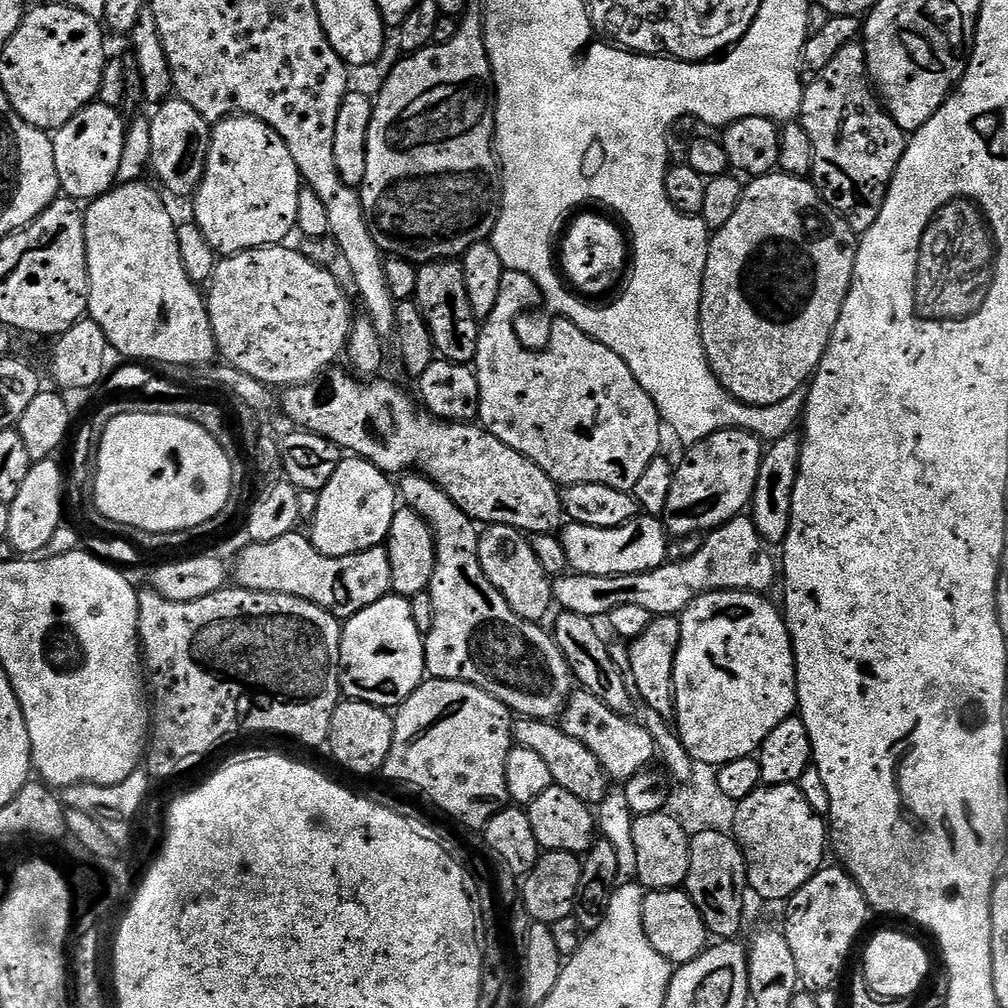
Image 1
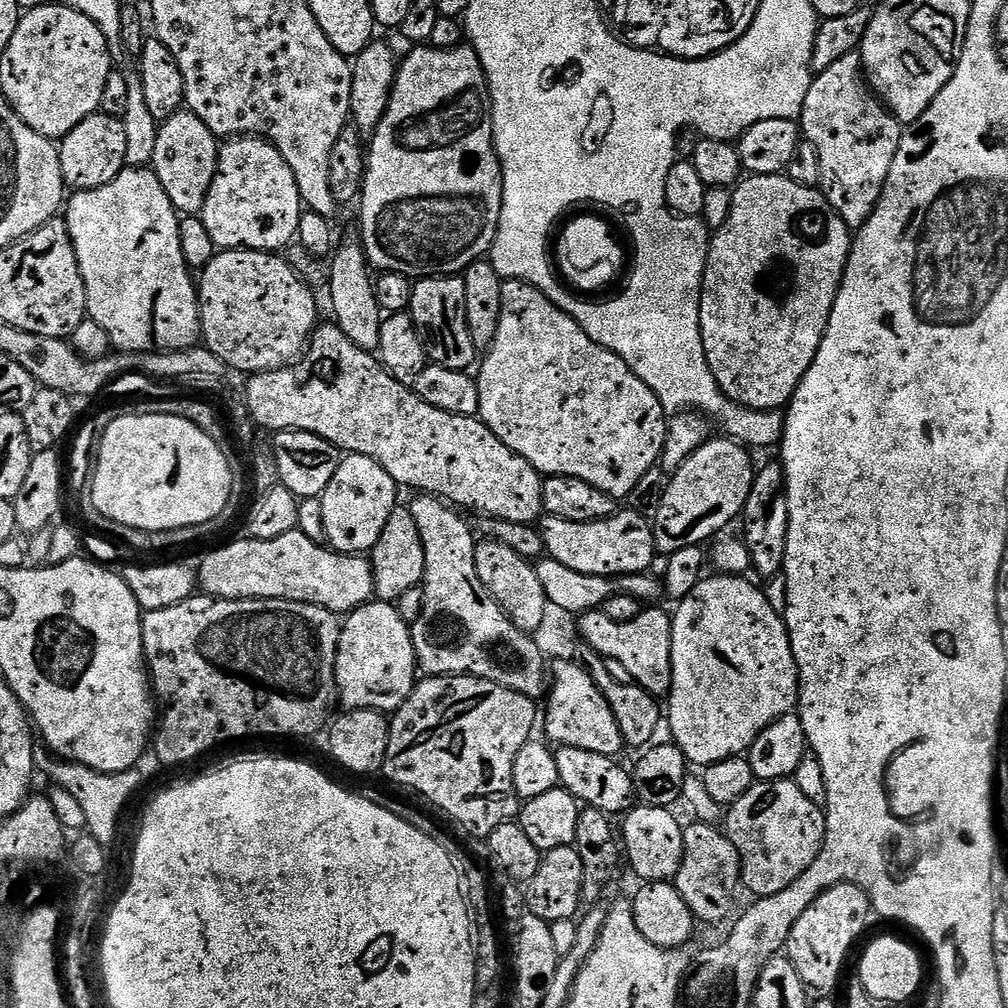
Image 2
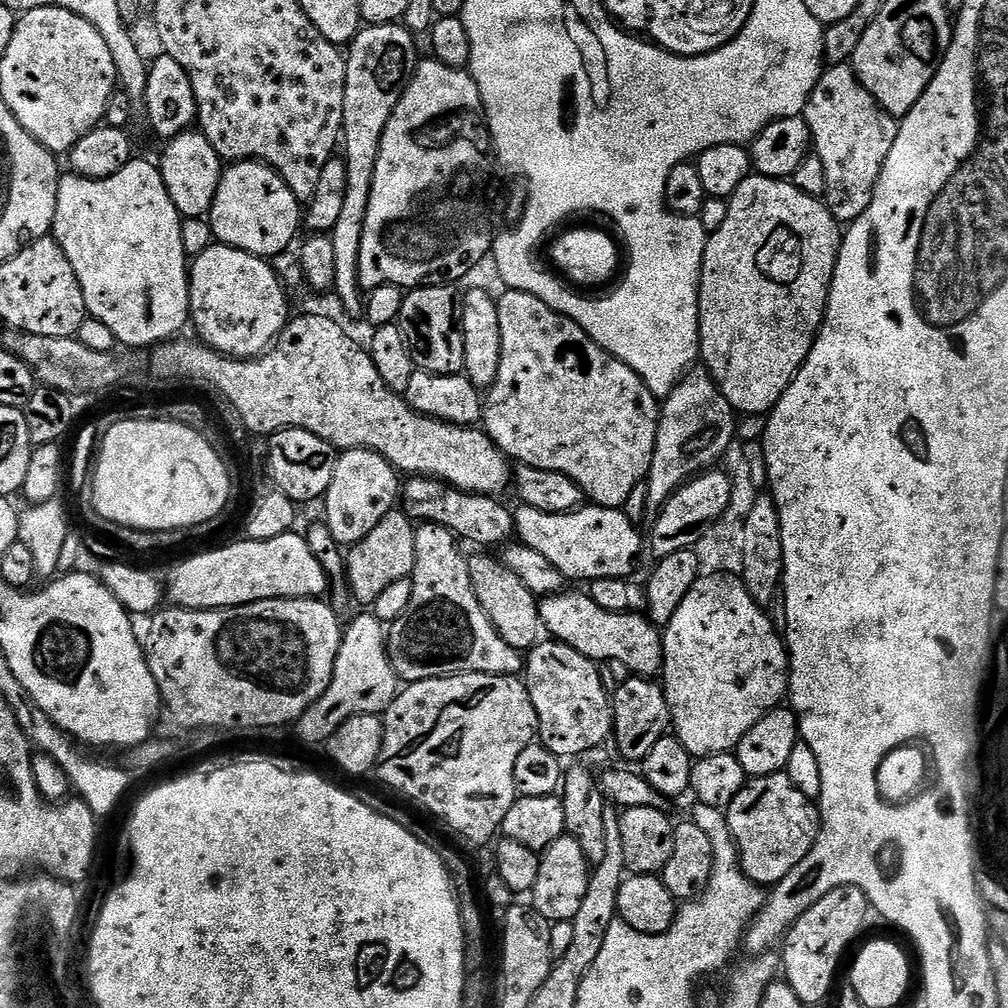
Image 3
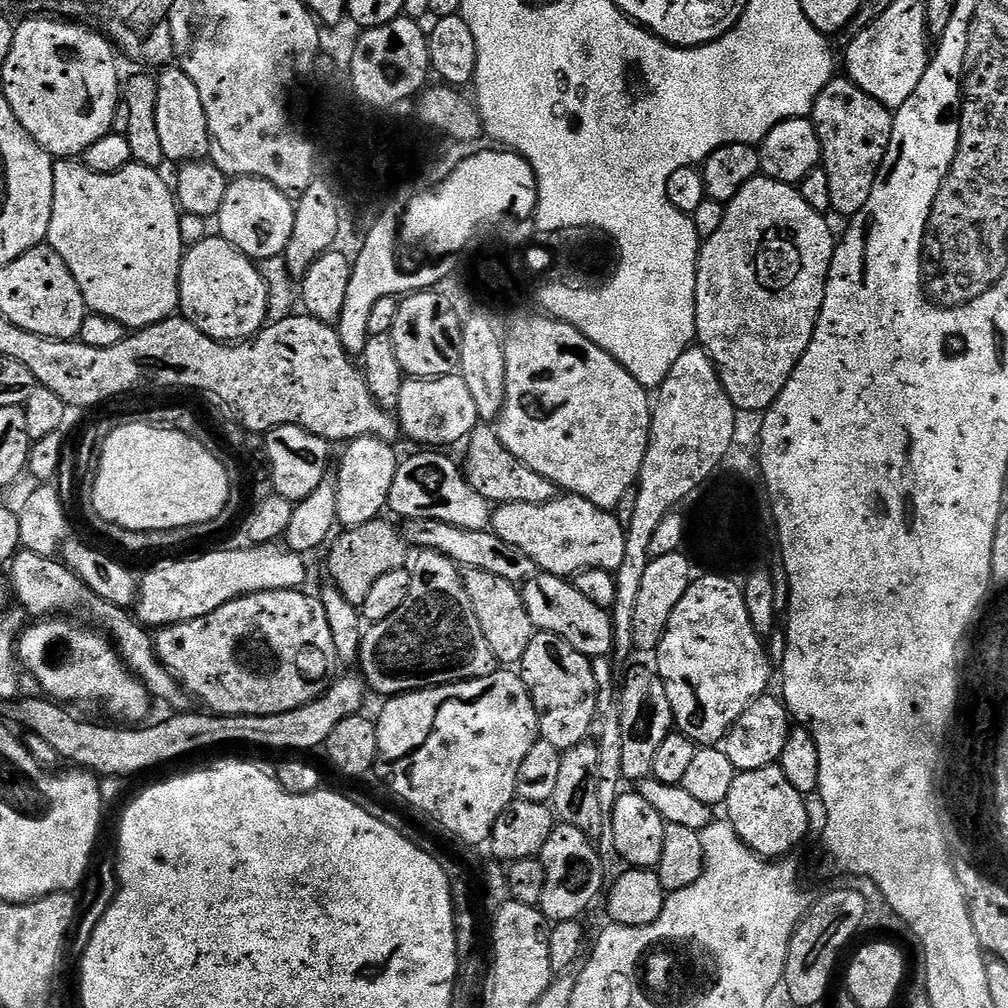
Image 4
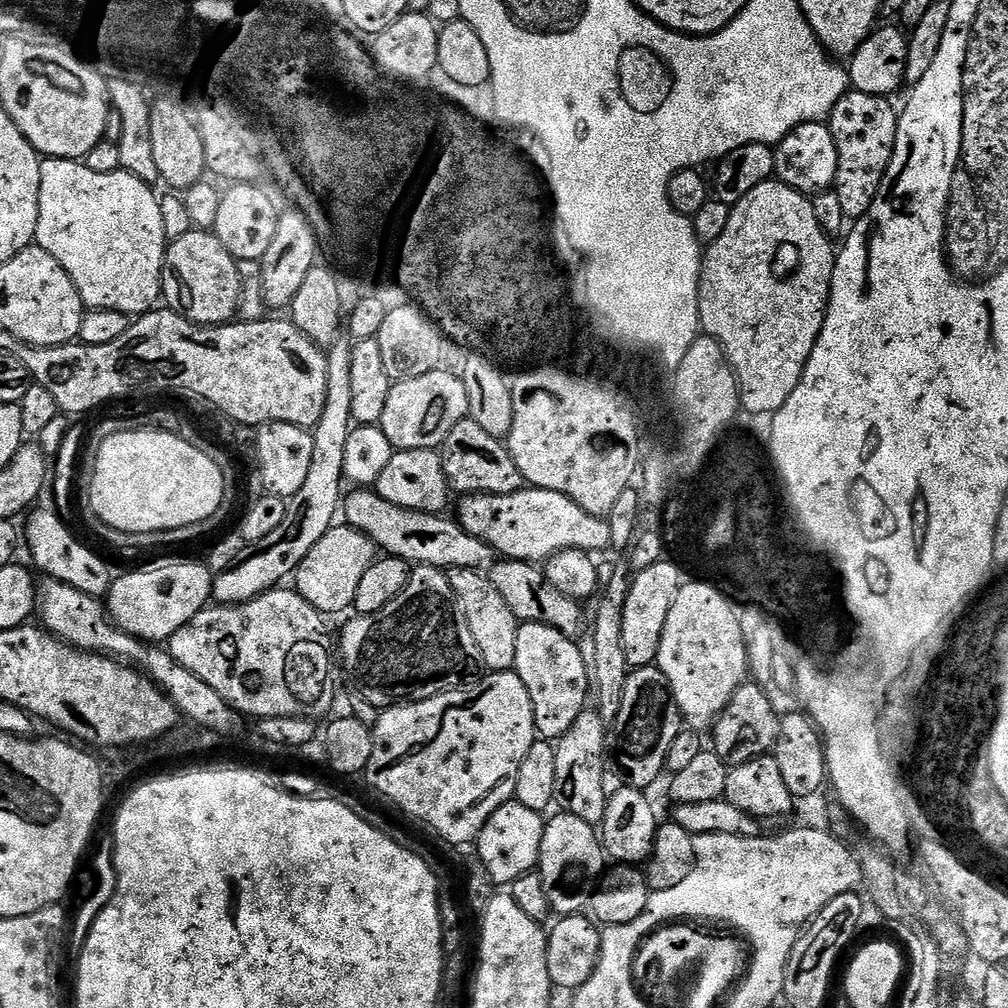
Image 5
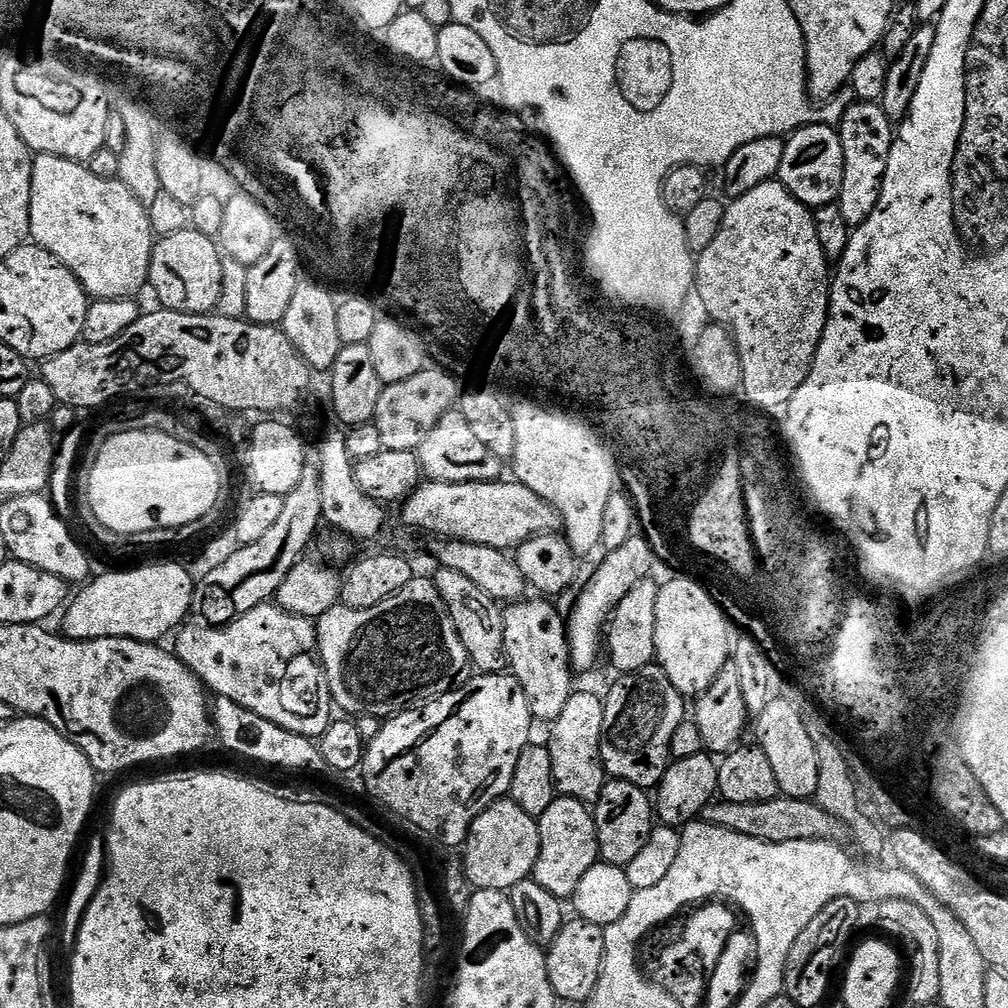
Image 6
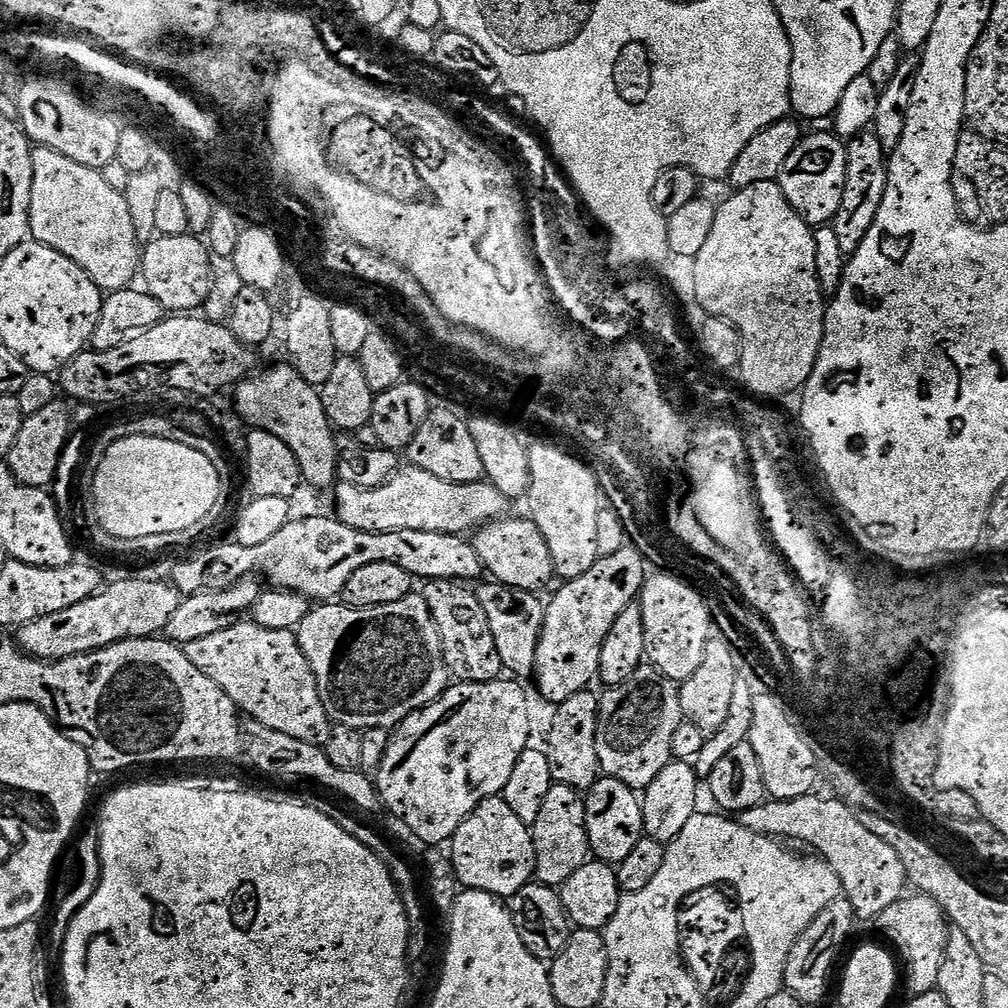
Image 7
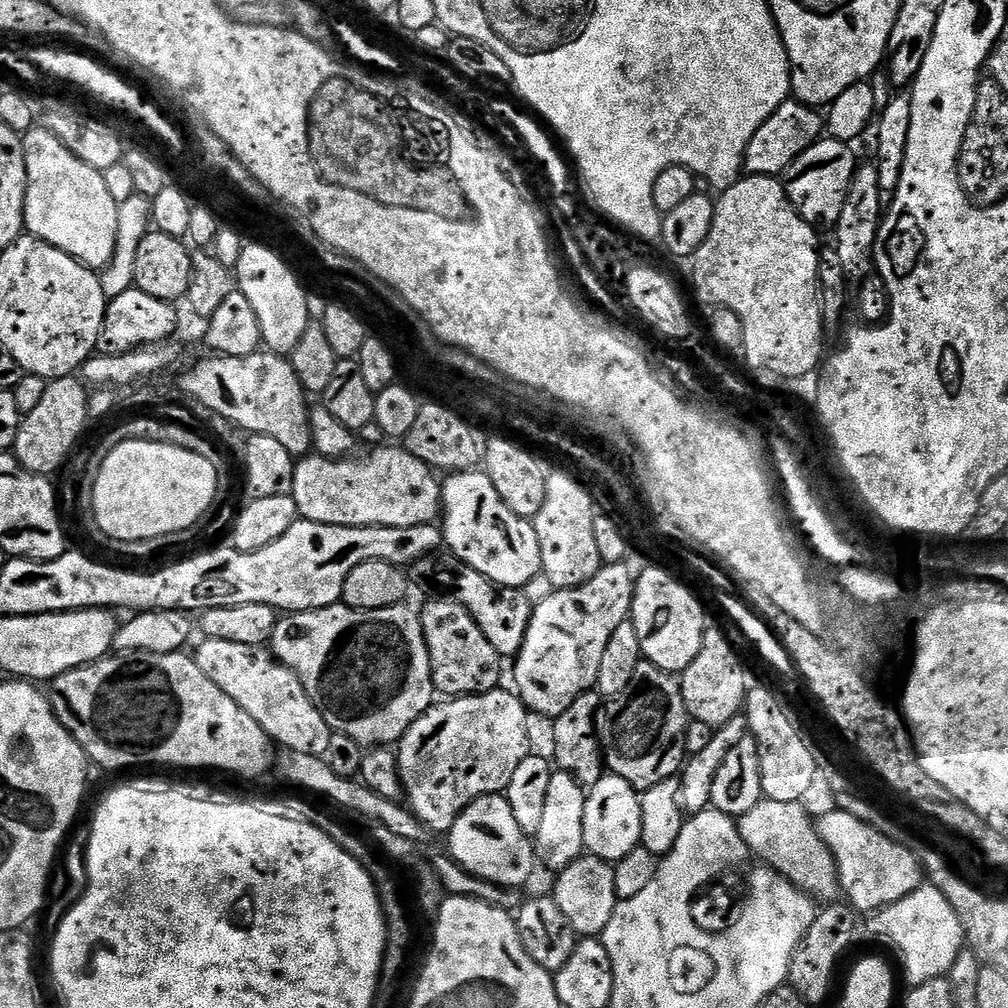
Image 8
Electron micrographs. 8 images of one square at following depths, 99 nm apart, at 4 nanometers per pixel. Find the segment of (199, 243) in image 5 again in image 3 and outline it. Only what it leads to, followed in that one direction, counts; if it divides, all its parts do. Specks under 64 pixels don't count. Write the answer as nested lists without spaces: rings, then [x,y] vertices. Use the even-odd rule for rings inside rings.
[[[214,242],[202,254],[191,261],[188,274],[188,289],[190,290],[191,323],[196,324],[195,335],[203,343],[224,356],[234,356],[237,360],[250,360],[254,356],[262,356],[275,345],[280,333],[288,324],[288,300],[286,288],[282,285],[271,263],[265,257],[255,256],[229,244]]]

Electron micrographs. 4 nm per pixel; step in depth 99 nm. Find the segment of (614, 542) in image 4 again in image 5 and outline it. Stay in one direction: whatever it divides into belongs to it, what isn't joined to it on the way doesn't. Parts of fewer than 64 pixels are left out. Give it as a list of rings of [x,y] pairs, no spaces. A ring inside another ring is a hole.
[[[525,486],[514,494],[493,496],[465,495],[460,504],[458,523],[474,538],[482,538],[501,557],[509,560],[546,562],[562,550],[597,554],[611,545],[607,519],[586,514],[578,502],[554,490]]]

